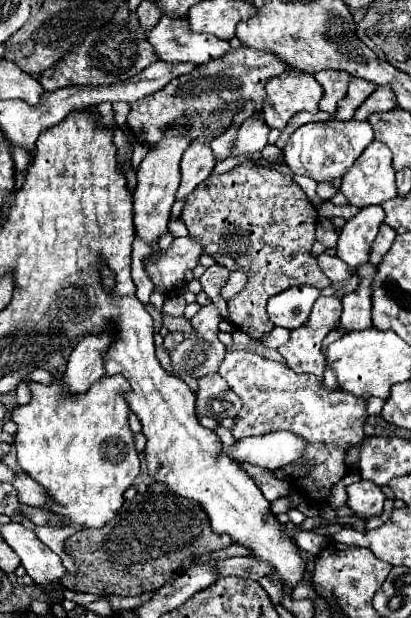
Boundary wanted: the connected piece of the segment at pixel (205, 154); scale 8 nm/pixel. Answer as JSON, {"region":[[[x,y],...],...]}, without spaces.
{"region":[[[199,137],[185,149],[181,159],[181,185],[177,189],[177,199],[187,197],[187,193],[191,193],[201,181],[211,175],[215,159],[209,143],[211,137]]]}

